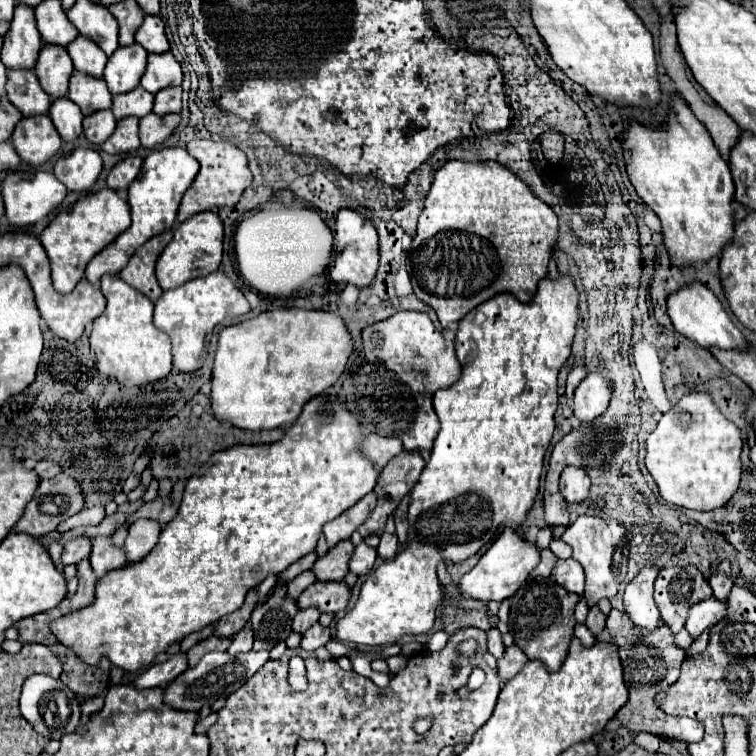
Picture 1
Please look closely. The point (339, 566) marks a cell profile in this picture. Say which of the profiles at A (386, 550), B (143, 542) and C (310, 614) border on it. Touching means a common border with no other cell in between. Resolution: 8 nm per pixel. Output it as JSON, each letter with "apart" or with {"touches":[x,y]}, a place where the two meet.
{"A":"apart","B":"apart","C":"apart"}

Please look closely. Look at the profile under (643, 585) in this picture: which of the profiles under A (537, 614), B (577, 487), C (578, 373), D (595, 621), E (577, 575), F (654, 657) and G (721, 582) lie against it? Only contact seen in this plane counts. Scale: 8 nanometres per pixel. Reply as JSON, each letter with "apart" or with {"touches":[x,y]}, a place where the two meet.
{"A":"apart","B":"apart","C":"apart","D":"apart","E":"apart","F":{"touches":[638,626]},"G":"apart"}

